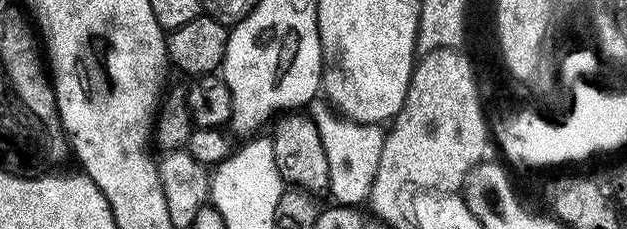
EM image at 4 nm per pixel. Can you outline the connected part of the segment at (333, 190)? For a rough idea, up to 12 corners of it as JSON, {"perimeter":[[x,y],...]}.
{"perimeter":[[324,98],[307,106],[329,157],[338,206],[370,196],[386,134]]}

